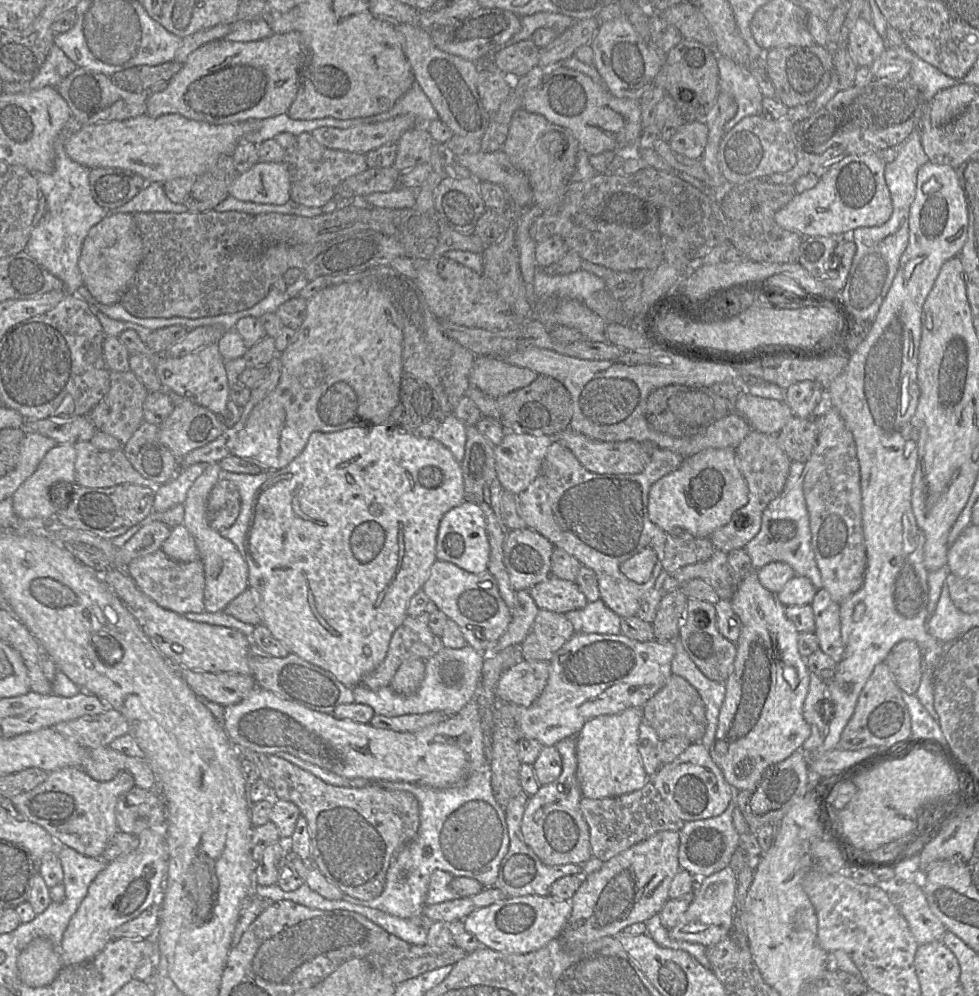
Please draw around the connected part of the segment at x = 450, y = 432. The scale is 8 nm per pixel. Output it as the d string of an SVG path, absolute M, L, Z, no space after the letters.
M453 413L441 415L440 425L432 438L446 446L461 463L465 456L466 426Z

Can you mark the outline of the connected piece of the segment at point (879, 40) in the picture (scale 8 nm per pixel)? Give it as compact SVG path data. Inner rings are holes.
M859 17L849 31L847 48L858 67L870 67L887 48L887 43L872 23Z

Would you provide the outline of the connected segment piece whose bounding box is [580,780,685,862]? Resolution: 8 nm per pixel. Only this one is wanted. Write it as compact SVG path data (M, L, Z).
M650 780L643 788L621 796L603 799L583 797L580 808L589 827L592 855L603 862L658 832L680 832L685 824L685 821L671 810Z

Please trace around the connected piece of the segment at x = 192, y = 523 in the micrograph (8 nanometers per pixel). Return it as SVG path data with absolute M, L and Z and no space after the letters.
M219 463L209 464L188 490L184 505L183 524L192 535L199 550L205 573L204 606L207 612L223 611L229 603L248 587L248 566L236 546L213 529L207 518L207 501L210 492L222 478Z

